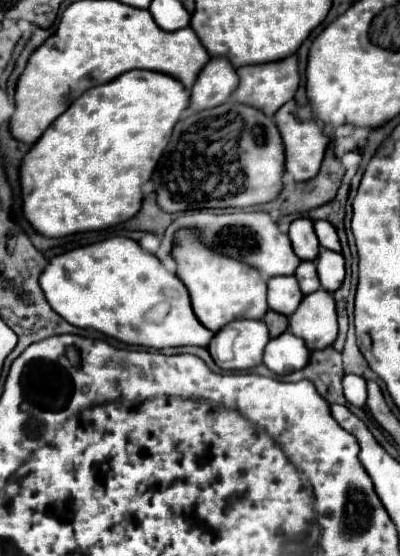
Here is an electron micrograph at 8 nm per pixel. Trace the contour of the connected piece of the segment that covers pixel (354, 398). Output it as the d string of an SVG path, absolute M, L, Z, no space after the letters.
M345 374L345 378L343 378L343 394L345 394L349 404L353 404L357 408L365 408L367 384L365 384L363 378L359 378L355 374Z

